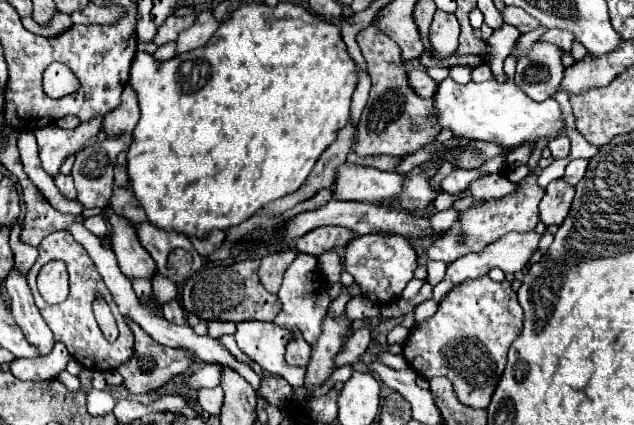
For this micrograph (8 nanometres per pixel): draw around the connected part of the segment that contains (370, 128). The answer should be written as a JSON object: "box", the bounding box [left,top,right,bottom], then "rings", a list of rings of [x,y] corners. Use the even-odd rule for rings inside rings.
{"box":[353,23,439,157],"rings":[[[373,23],[363,31],[359,31],[357,43],[367,61],[373,85],[369,101],[363,109],[363,117],[359,121],[359,141],[353,145],[355,153],[359,157],[367,155],[407,157],[425,147],[427,143],[433,143],[435,137],[439,135],[439,127],[431,127],[431,123],[427,123],[427,111],[431,111],[433,99],[419,99],[415,91],[411,91],[411,85],[407,83],[405,59],[401,57],[399,45],[383,31],[379,31]]]}

